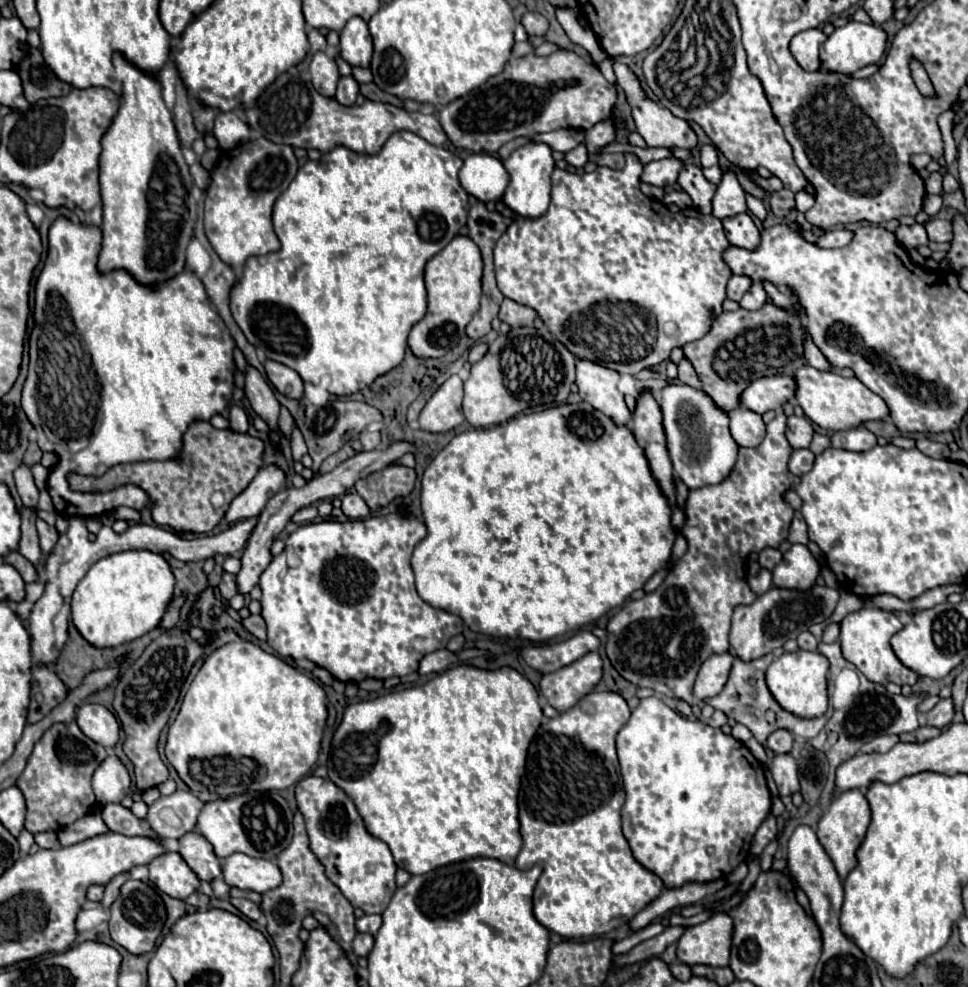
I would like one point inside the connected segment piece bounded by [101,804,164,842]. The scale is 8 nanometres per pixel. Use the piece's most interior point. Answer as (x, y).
(119, 819)

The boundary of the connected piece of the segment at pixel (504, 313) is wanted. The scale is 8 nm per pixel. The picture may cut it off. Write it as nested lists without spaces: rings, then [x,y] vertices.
[[[509,298],[503,300],[501,304],[501,312],[499,312],[499,320],[507,322],[509,326],[531,326],[533,320],[537,318],[537,312],[529,306],[517,304]]]

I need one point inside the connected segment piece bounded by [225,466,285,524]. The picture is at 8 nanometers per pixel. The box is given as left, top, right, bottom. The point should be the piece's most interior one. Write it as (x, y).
(270, 480)

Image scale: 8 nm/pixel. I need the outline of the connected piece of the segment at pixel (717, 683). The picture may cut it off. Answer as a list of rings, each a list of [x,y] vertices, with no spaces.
[[[729,652],[715,654],[715,656],[707,658],[697,674],[695,684],[693,684],[693,694],[699,700],[719,694],[727,682],[731,664],[733,664],[733,656]]]

